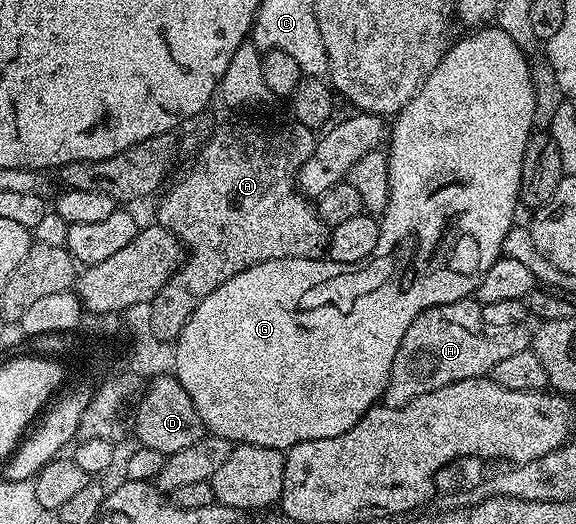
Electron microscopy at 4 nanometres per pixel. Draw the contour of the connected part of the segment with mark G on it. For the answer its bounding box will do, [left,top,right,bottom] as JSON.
[173,27,537,451]

